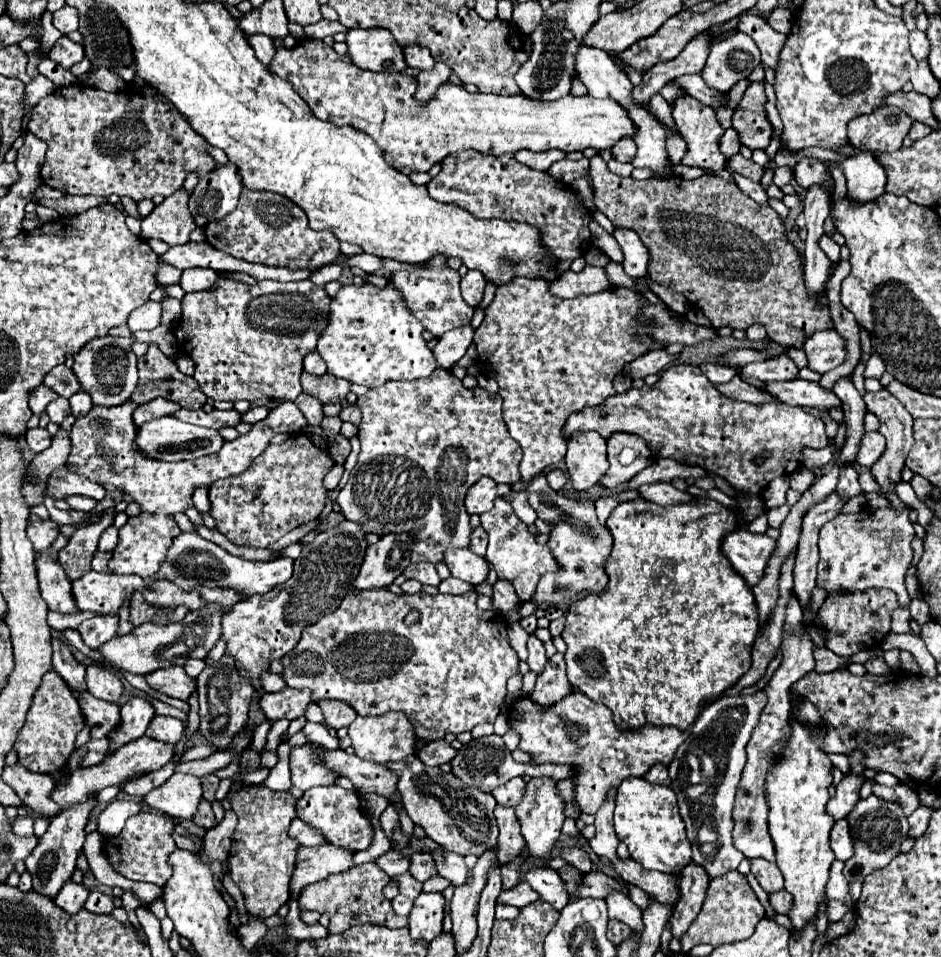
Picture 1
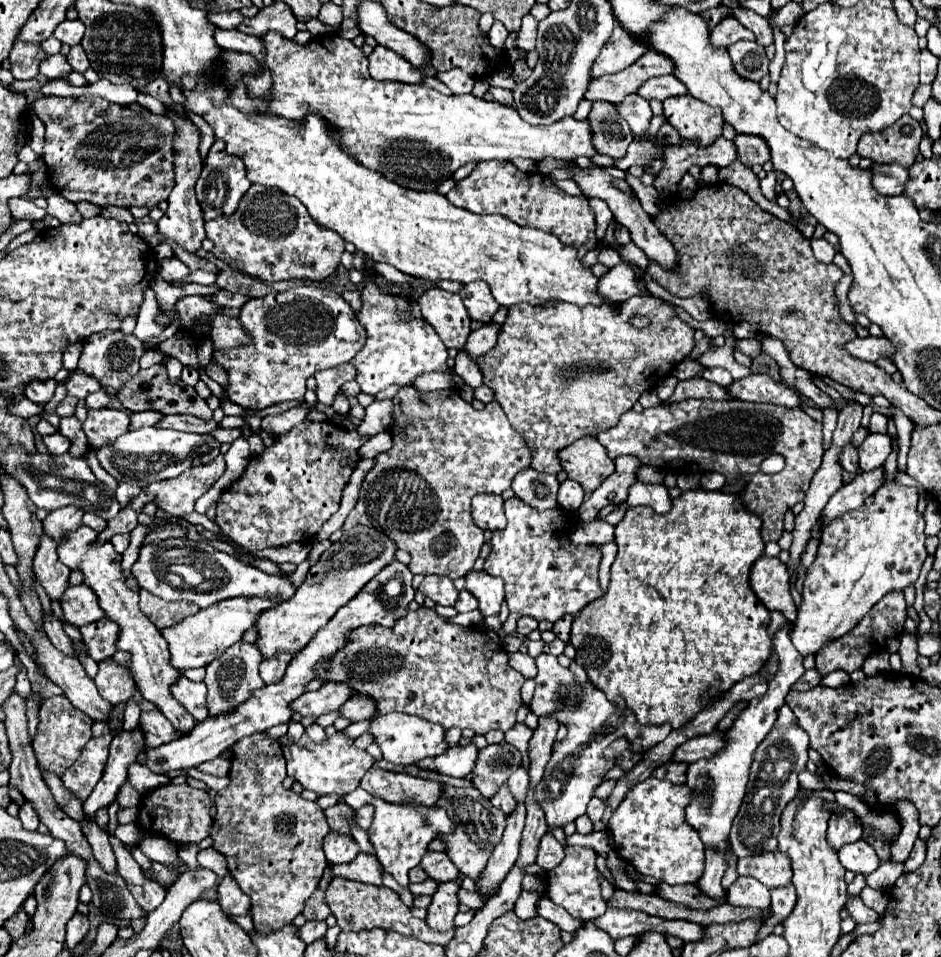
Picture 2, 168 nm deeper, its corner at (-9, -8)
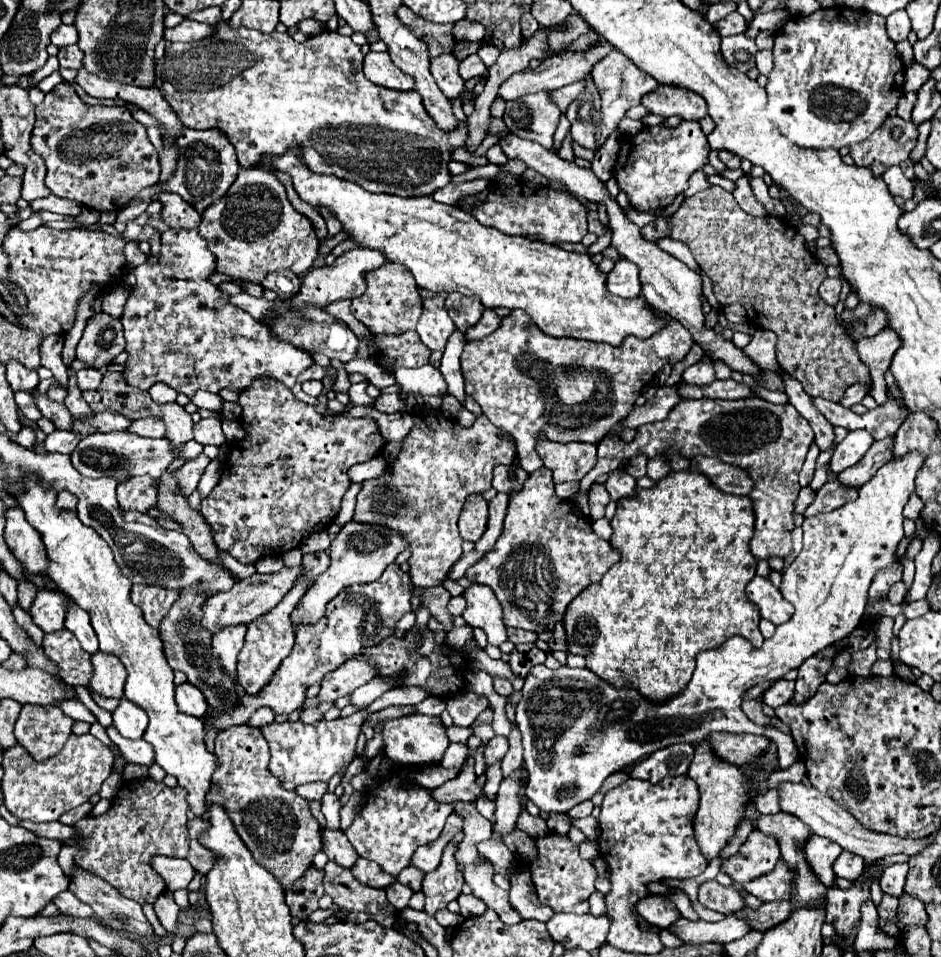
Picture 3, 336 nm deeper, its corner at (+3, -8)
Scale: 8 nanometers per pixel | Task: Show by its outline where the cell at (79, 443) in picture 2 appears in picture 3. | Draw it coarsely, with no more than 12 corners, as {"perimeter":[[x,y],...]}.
{"perimeter":[[34,394],[42,416],[56,430],[70,430],[72,416],[64,404]]}

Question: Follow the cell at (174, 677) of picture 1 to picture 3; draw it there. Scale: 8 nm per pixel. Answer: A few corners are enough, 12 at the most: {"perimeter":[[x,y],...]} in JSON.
{"perimeter":[[190,682],[176,686],[180,712],[202,718],[206,698]]}

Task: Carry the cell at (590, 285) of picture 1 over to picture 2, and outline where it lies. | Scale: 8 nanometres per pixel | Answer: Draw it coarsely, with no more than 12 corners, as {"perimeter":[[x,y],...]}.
{"perimeter":[[620,262],[600,278],[612,302],[642,294],[634,266]]}

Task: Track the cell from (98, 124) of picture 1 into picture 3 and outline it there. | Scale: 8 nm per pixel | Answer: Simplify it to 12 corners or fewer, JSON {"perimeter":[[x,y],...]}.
{"perimeter":[[68,82],[36,106],[50,192],[118,212],[158,184],[126,108]]}

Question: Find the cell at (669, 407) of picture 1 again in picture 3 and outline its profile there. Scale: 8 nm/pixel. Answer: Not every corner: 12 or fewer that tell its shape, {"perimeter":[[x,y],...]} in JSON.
{"perimeter":[[682,400],[598,458],[672,448],[744,468],[750,552],[792,550],[798,472],[814,432],[790,404]]}

